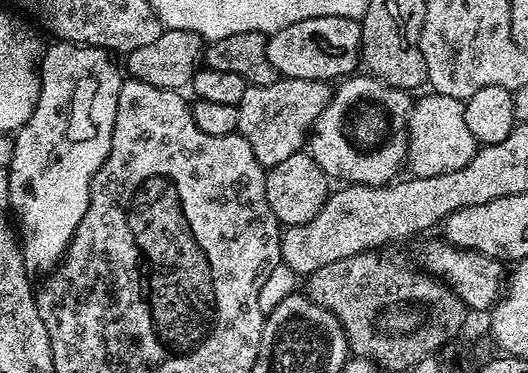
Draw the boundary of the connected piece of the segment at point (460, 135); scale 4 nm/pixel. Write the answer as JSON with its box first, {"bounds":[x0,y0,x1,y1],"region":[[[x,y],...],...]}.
{"bounds":[406,93,478,178],"region":[[[427,93],[417,98],[408,114],[408,157],[406,167],[415,178],[438,177],[447,171],[470,165],[478,144],[464,116],[464,103],[454,97]]]}

